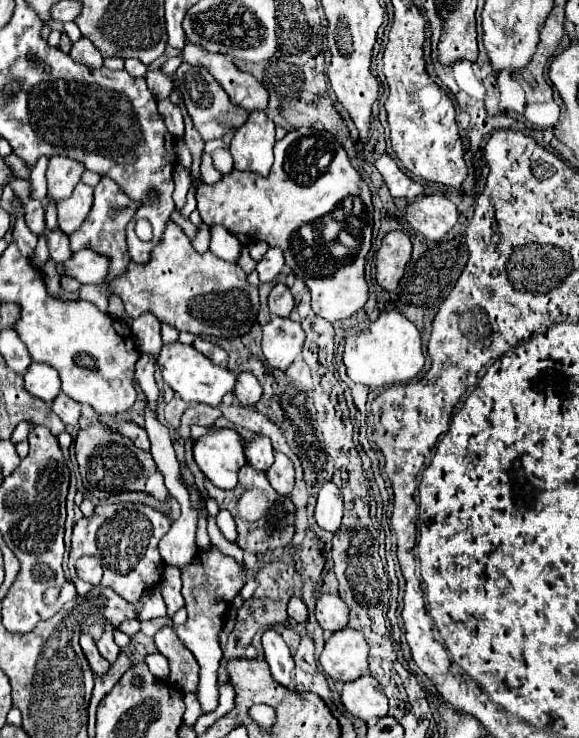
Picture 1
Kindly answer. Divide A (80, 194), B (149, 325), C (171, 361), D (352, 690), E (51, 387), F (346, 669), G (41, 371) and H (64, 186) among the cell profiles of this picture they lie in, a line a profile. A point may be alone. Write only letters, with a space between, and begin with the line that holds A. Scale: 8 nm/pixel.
A
B
C
D
E G
F
H

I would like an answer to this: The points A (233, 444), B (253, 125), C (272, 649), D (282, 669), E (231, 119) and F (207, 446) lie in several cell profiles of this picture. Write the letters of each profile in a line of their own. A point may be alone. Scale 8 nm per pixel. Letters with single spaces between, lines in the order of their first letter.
A F
B
C D
E

